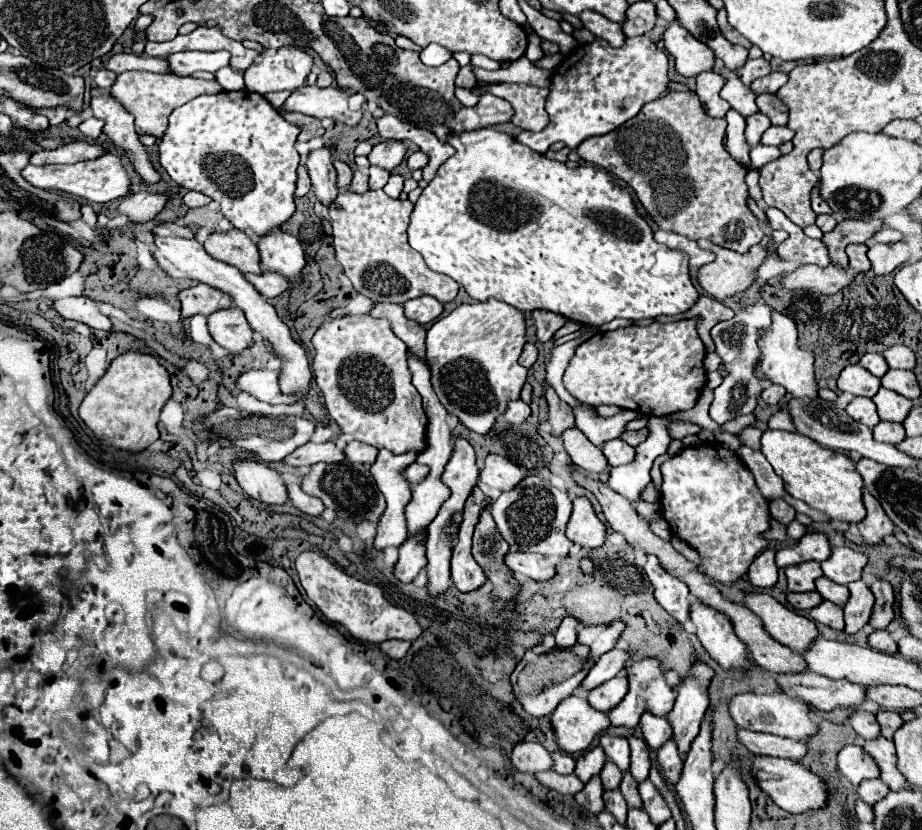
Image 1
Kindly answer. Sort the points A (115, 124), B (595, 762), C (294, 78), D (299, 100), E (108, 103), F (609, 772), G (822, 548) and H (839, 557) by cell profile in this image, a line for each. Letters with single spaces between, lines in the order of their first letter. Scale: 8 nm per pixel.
A E
B
C
D
F
G
H

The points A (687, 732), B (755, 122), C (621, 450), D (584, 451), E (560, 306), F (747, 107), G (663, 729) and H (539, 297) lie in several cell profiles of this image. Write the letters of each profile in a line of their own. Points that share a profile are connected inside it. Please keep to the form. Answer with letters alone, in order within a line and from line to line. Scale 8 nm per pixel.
A
B
C
D
E H
F
G

